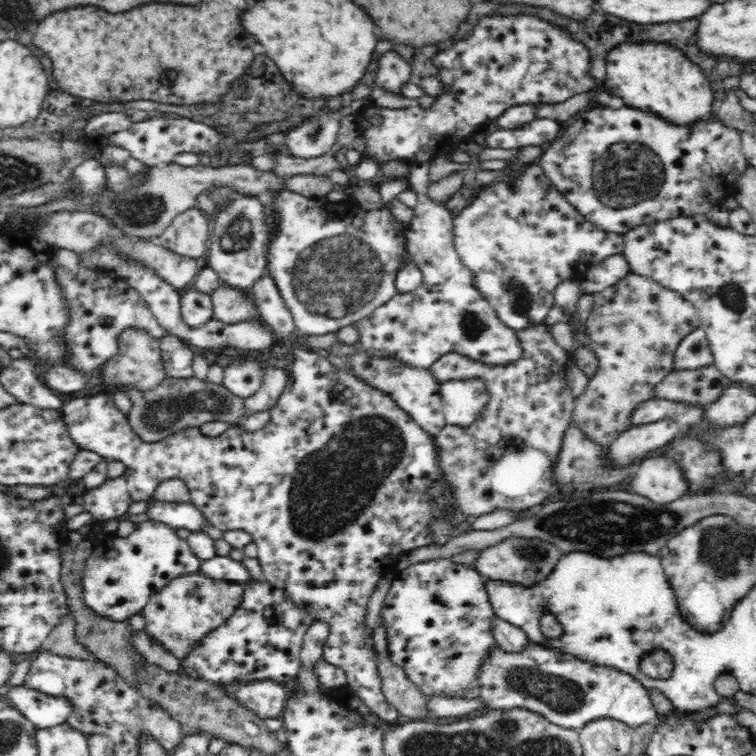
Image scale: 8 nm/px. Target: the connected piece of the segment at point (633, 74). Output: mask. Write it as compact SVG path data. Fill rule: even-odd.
M622 44L622 46L614 48L606 58L606 88L614 96L620 96L626 102L626 106L650 110L678 126L712 121L712 116L714 116L714 114L706 114L710 110L713 98L713 92L710 90L706 78L702 76L698 66L694 66L678 48L672 48L668 44L636 44L636 46Z

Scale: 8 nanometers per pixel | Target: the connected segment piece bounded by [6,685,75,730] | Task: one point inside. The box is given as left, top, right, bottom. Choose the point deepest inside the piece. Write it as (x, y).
(43, 710)

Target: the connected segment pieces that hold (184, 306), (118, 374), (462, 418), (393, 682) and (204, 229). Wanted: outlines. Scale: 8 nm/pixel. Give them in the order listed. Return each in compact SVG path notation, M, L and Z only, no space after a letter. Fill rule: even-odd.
M192 286L181 292L179 303L182 320L190 328L198 328L213 318L211 295L204 294Z
M126 328L120 332L118 352L102 364L102 370L101 378L107 386L130 386L142 393L155 389L167 377L158 340L150 336L147 330L137 328Z
M480 377L443 382L440 385L440 394L446 424L462 428L470 426L487 408L488 401L491 400L491 395L487 391L486 379Z
M389 652L375 654L378 675L382 683L382 694L388 704L395 708L402 720L428 720L435 722L436 718L427 711L428 697L422 696L421 690L407 677L404 670L394 664L389 657Z
M192 207L176 215L155 241L172 252L204 262L208 252L210 227L211 216Z

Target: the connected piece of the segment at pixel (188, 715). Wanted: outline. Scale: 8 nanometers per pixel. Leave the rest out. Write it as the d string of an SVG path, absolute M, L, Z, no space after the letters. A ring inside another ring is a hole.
M85 538L75 549L61 552L61 579L64 583L67 605L72 610L75 619L75 637L82 643L98 661L104 662L118 675L124 677L124 681L130 683L134 689L146 698L158 703L169 715L178 720L185 736L205 732L208 736L223 738L228 743L236 743L242 746L256 747L266 755L271 755L282 750L286 746L277 739L267 726L265 720L256 716L248 707L238 703L234 697L228 695L220 685L197 680L185 674L167 672L160 665L144 662L145 658L130 646L130 626L126 621L112 621L97 618L91 609L85 606L81 598L81 577L84 572L84 560L92 555L93 540ZM244 721L254 722L259 726L259 734L254 739L246 737Z

